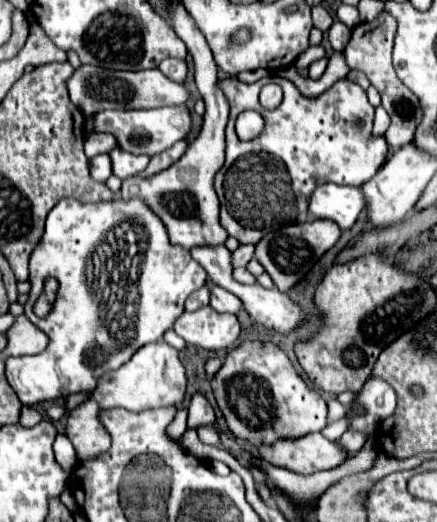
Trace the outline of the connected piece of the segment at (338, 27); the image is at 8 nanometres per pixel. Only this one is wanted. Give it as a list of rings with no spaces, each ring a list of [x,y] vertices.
[[[333,22],[333,26],[329,28],[329,40],[333,50],[343,50],[349,42],[349,36],[351,36],[351,30],[341,22]]]

